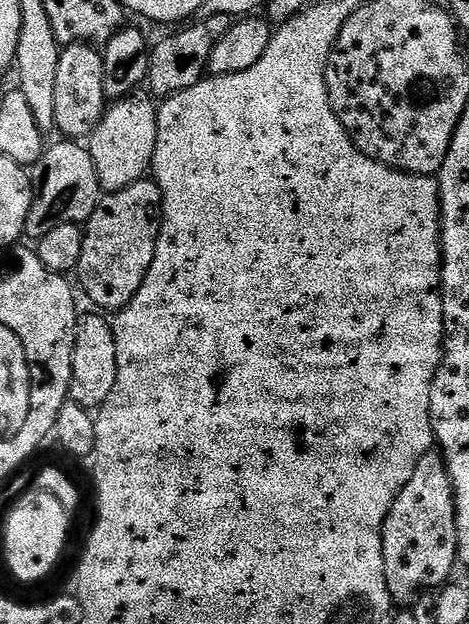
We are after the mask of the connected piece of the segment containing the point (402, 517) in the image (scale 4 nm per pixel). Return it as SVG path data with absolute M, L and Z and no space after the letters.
M436 450L428 451L419 461L419 465L415 465L415 473L411 477L411 481L407 481L407 485L403 485L399 497L395 497L395 501L391 505L391 513L387 513L385 524L381 530L381 540L383 541L383 573L387 573L387 589L391 593L394 604L408 604L418 593L440 588L450 582L451 484L449 472L445 470L444 454L438 453Z

